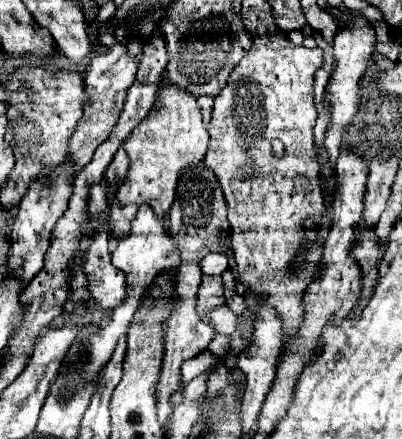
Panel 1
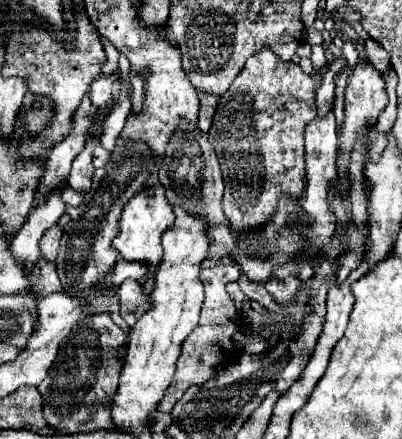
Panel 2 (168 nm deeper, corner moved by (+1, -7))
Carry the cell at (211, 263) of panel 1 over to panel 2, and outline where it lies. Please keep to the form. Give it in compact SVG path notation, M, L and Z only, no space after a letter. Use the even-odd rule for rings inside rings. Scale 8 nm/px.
M147 185L135 197L127 201L127 205L121 211L119 219L119 235L113 239L113 247L127 259L127 261L147 261L149 263L149 273L140 279L139 282L144 286L145 291L153 281L155 269L161 259L161 235L167 227L173 223L173 209L165 199L163 185Z

